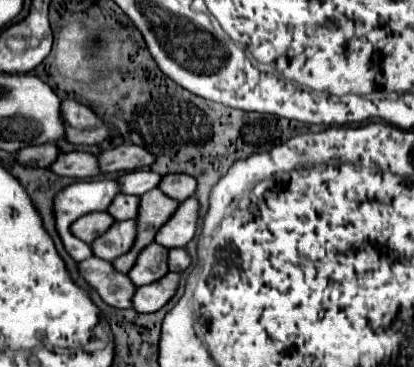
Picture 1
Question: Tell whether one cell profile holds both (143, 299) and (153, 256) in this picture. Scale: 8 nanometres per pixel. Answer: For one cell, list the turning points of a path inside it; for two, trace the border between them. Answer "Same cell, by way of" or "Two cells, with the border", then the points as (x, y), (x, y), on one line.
Two cells, with the border (139, 287), (161, 280), (169, 271)

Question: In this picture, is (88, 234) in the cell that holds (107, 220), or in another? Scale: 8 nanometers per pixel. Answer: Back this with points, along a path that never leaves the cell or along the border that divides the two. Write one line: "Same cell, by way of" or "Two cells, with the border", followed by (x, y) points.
Same cell, by way of (93, 220)

